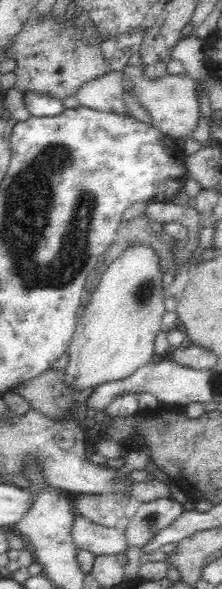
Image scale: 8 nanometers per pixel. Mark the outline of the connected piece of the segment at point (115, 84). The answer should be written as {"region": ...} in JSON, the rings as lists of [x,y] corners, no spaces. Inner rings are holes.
{"region":[[[110,71],[85,82],[74,94],[78,104],[94,110],[127,114],[128,109],[122,99],[124,78],[123,71]]]}

